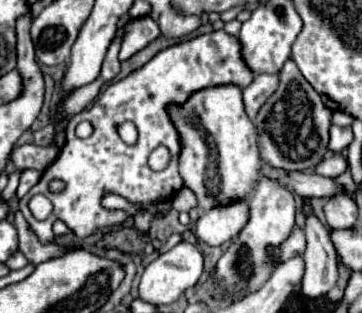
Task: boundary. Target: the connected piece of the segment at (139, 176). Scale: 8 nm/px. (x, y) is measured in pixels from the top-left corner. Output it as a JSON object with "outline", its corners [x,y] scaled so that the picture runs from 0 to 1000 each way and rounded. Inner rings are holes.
{"outline":[[[597,96],[580,109],[541,115],[519,134],[470,147],[442,173],[431,173],[409,204],[398,204],[359,243],[326,262],[309,262],[271,307],[271,319],[249,351],[227,351],[221,364],[193,377],[182,403],[182,447],[155,511],[122,543],[110,581],[55,639],[55,671],[83,735],[105,754],[116,780],[133,780],[144,767],[144,716],[155,703],[171,703],[215,760],[238,760],[260,748],[271,728],[337,722],[359,684],[343,671],[287,665],[282,633],[298,613],[326,620],[370,652],[475,639],[481,620],[503,601],[503,569],[492,556],[492,492],[503,466],[497,466],[492,415],[470,383],[464,339],[514,332],[514,319],[558,281],[586,281],[613,268],[646,268],[646,275],[680,281],[696,256],[702,256],[702,236],[680,217],[669,192],[657,121],[624,109],[619,96]],[[227,383],[243,383],[260,403],[254,435],[238,447],[221,447],[204,435],[204,409]],[[337,390],[370,390],[370,403],[381,409],[376,460],[365,466],[343,460],[337,441],[326,435],[326,403]],[[436,466],[464,466],[475,486],[475,518],[448,550],[425,550],[414,543],[414,530],[403,530],[409,492]],[[144,575],[171,575],[182,601],[171,613],[144,613],[133,601]],[[94,620],[122,620],[149,652],[144,690],[122,709],[105,709],[77,671],[77,639]]]}

